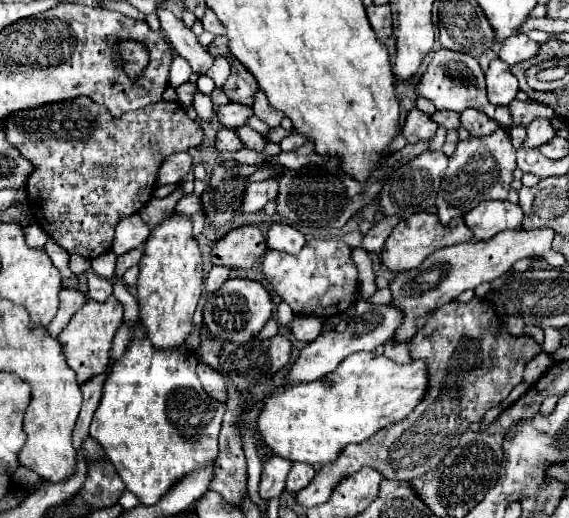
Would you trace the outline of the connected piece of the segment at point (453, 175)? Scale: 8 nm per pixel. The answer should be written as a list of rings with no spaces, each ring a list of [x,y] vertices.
[[[498,129],[488,137],[470,137],[466,141],[460,141],[454,155],[450,157],[450,165],[442,177],[440,191],[436,197],[440,223],[448,225],[452,217],[464,215],[468,207],[474,207],[480,201],[506,199],[510,183],[514,179],[514,169],[516,149],[512,147],[506,129]]]

